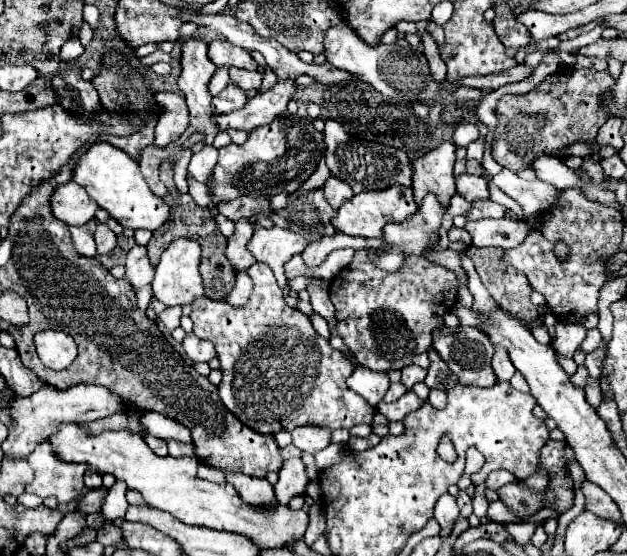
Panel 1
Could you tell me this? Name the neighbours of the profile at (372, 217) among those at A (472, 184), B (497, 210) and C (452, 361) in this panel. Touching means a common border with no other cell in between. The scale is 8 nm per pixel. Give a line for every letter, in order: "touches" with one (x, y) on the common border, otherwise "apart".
A: apart
B: apart
C: apart

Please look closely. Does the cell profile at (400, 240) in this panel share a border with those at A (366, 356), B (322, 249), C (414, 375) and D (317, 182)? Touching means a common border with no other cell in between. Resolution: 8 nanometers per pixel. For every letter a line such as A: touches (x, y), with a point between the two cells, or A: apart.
A: touches (400, 266)
B: touches (382, 248)
C: apart
D: apart

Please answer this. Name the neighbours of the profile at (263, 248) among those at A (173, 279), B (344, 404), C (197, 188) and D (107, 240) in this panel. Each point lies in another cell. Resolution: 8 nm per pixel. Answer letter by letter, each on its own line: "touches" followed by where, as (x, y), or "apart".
A: apart
B: touches (272, 271)
C: apart
D: apart

